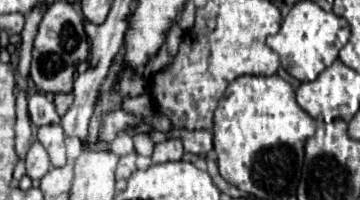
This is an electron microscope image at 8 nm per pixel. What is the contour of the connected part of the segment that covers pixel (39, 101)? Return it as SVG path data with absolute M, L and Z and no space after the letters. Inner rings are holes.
M34 93L28 97L28 113L30 113L30 121L36 127L60 123L60 115L58 115L52 99L44 93Z

